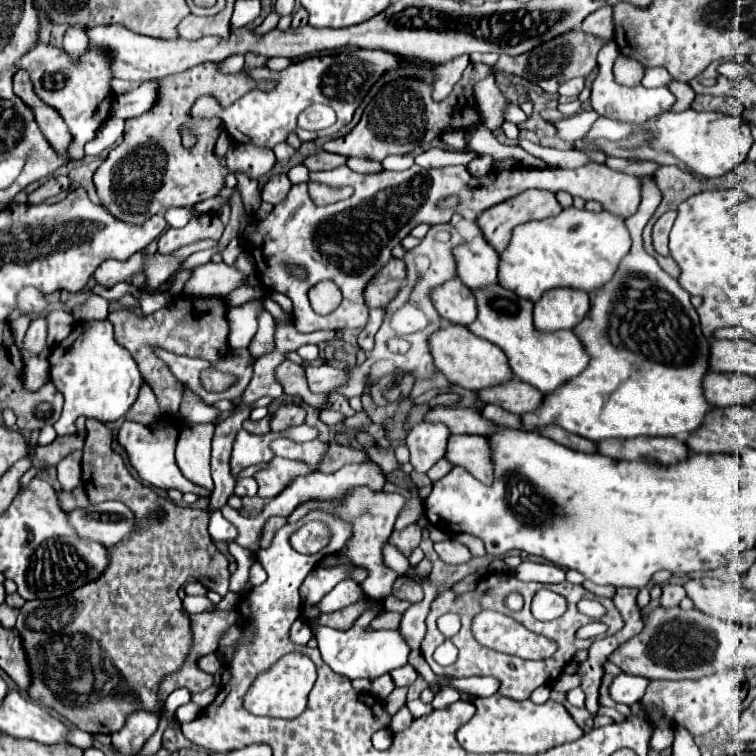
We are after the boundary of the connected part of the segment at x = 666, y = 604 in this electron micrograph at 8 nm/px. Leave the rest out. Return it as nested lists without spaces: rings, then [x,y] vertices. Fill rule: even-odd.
[[[666,584],[662,588],[662,596],[660,596],[660,602],[662,602],[662,608],[676,608],[678,602],[686,596],[686,590],[680,586],[680,584]]]

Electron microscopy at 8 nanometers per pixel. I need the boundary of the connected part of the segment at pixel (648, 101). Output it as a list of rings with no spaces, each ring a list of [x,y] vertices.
[[[613,41],[608,42],[605,47],[598,53],[598,76],[592,84],[592,108],[606,118],[614,118],[614,120],[624,120],[624,122],[644,122],[664,110],[672,110],[674,104],[674,96],[672,92],[664,86],[664,88],[644,88],[644,86],[636,86],[636,88],[628,88],[622,84],[616,84],[614,74],[612,74],[612,63],[615,62],[619,53],[617,44]]]

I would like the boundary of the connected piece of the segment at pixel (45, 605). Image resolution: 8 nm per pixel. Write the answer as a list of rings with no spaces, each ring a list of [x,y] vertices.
[[[86,420],[86,444],[84,444],[84,458],[82,458],[82,482],[84,482],[86,494],[88,494],[88,498],[90,498],[92,504],[106,502],[106,500],[120,500],[128,508],[132,508],[132,512],[136,514],[136,532],[132,534],[130,540],[124,540],[118,546],[110,548],[112,562],[110,562],[108,570],[104,572],[104,576],[100,576],[96,582],[90,582],[90,584],[86,584],[86,586],[82,586],[82,588],[66,594],[66,596],[54,598],[54,600],[32,600],[32,602],[26,602],[20,608],[16,632],[22,638],[22,648],[26,652],[28,668],[30,668],[30,686],[26,690],[28,696],[34,698],[34,700],[38,700],[38,702],[42,702],[44,706],[50,706],[52,710],[56,710],[60,716],[68,718],[80,730],[86,730],[90,734],[112,734],[112,732],[118,732],[120,728],[124,728],[126,718],[132,712],[136,712],[136,708],[140,708],[140,710],[152,710],[160,718],[166,712],[166,702],[160,698],[160,684],[162,684],[162,680],[168,674],[174,674],[178,668],[182,668],[182,664],[186,662],[186,658],[190,654],[190,648],[194,644],[192,632],[190,632],[190,620],[188,620],[188,614],[186,614],[186,610],[184,610],[184,606],[182,606],[182,602],[178,598],[178,590],[184,586],[184,582],[189,577],[194,577],[208,590],[214,591],[221,595],[221,597],[224,597],[228,594],[230,572],[228,572],[228,560],[226,560],[226,556],[216,550],[216,546],[212,544],[210,534],[208,534],[208,518],[210,518],[210,512],[208,510],[198,510],[198,508],[192,508],[192,506],[176,506],[174,502],[164,500],[152,488],[148,488],[142,482],[138,482],[136,478],[132,478],[132,474],[128,472],[122,456],[112,450],[112,430],[108,426],[104,426],[102,422],[98,422],[98,420]]]

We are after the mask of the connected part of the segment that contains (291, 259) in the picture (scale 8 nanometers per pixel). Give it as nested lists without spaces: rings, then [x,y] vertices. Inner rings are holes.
[[[584,164],[580,168],[512,168],[512,170],[492,170],[482,178],[472,176],[466,166],[444,166],[444,168],[430,168],[424,170],[420,166],[412,166],[404,172],[388,172],[382,170],[378,174],[358,174],[352,172],[348,166],[340,166],[334,168],[330,172],[310,172],[310,180],[312,182],[320,182],[326,184],[330,188],[342,188],[342,186],[352,186],[354,194],[346,200],[328,204],[328,206],[316,206],[308,194],[308,184],[296,184],[292,186],[292,190],[288,192],[288,198],[274,206],[274,210],[270,212],[268,218],[264,218],[258,224],[258,230],[254,232],[252,242],[248,242],[246,250],[254,256],[254,264],[256,264],[256,276],[258,280],[272,290],[278,290],[286,296],[290,296],[290,300],[294,302],[294,324],[298,332],[316,332],[316,330],[326,330],[326,328],[364,328],[368,324],[368,306],[364,304],[364,288],[368,286],[368,280],[372,280],[372,276],[376,276],[376,272],[380,268],[384,268],[384,264],[388,264],[388,260],[392,258],[392,248],[398,246],[412,228],[416,228],[418,224],[444,224],[450,222],[454,212],[460,212],[462,218],[476,222],[478,216],[504,202],[510,200],[530,188],[540,188],[540,190],[548,190],[548,192],[568,192],[572,196],[580,196],[584,200],[598,200],[602,202],[602,206],[614,214],[620,214],[624,218],[632,216],[638,206],[640,206],[640,178],[636,176],[628,176],[616,170],[610,170],[604,164]],[[446,196],[458,196],[460,198],[460,206],[456,210],[438,210],[438,200],[446,198]],[[290,266],[298,266],[302,270],[306,270],[306,278],[296,278],[290,272]],[[320,280],[332,280],[344,294],[342,304],[326,314],[320,316],[312,310],[310,302],[308,302],[308,290],[318,284]]]

